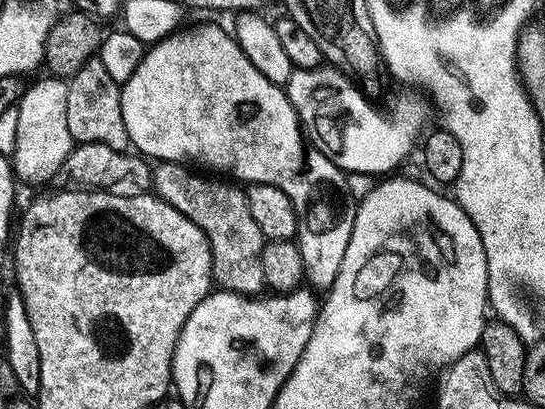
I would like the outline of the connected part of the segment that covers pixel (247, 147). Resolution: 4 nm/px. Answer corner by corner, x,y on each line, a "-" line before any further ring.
205,23
194,31
183,31
152,44
142,54
135,73
121,84
123,125
127,125
130,144
153,161
198,163
193,165
213,173
230,171
234,180
245,185
266,183
283,189
295,209
295,242
299,257
303,257
305,283
314,292
328,292
335,277
339,277
343,253
347,253
347,241
351,241
353,228
354,212
345,204
346,172
312,147
289,96
247,61
243,49
230,32
228,35
213,23

